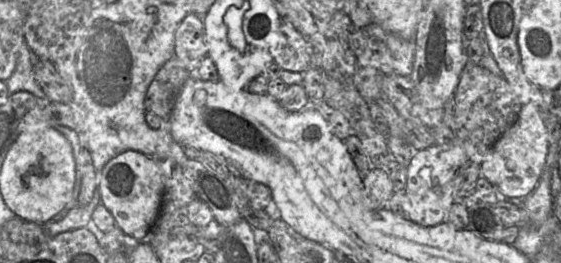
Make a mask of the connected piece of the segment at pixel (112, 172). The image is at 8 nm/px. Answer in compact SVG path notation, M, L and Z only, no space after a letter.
M124 151L104 166L98 190L100 202L112 214L115 225L129 237L129 240L144 240L160 215L160 206L165 191L165 180L174 165L171 159L156 161L137 151Z

